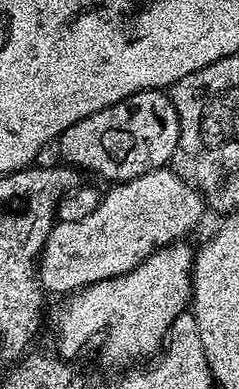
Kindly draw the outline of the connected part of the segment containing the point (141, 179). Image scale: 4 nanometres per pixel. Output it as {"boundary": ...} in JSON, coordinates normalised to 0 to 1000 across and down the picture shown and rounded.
{"boundary":[[[711,432],[615,442],[607,450],[515,465],[464,483],[477,486],[431,501],[427,517],[385,548],[339,558],[335,566],[251,566],[222,573],[155,676],[155,710],[188,748],[280,756],[368,730],[402,730],[452,712],[527,702],[657,635],[749,620],[770,609],[762,604],[824,576],[849,545],[862,545],[862,527],[837,496],[812,491]]]}

